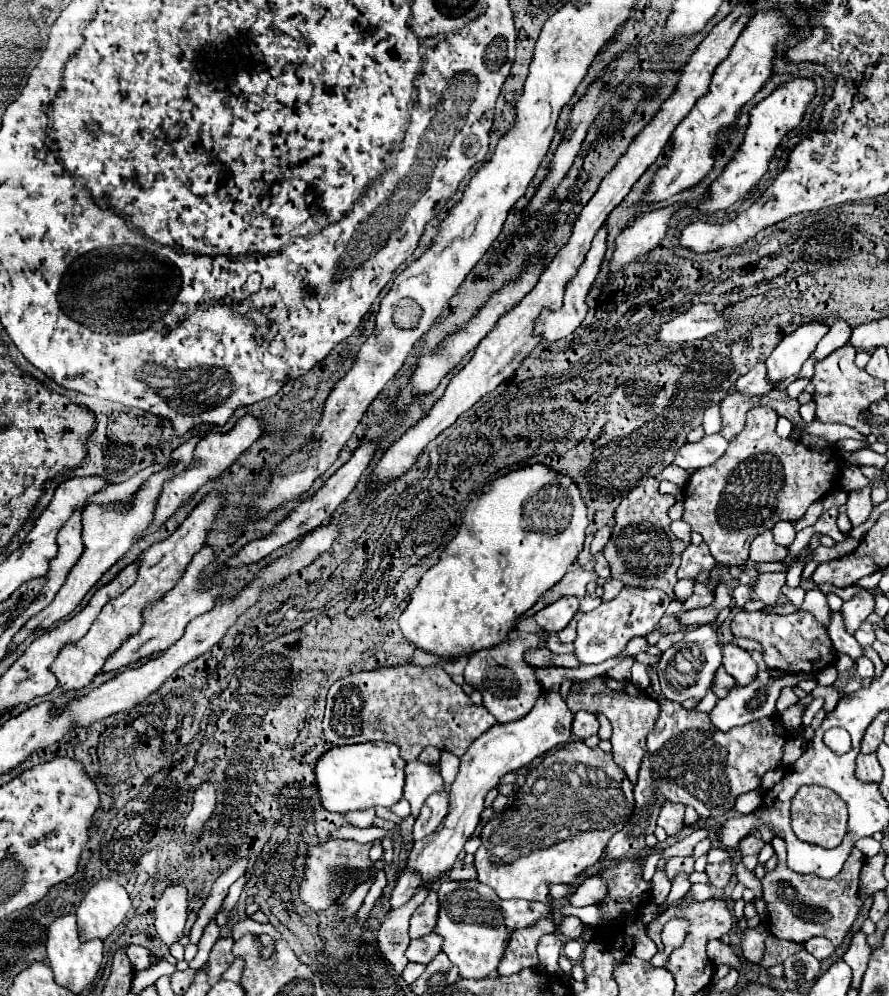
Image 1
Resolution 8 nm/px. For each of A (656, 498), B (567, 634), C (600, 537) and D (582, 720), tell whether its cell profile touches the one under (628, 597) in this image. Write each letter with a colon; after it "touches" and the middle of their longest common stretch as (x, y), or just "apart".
A: touches (647, 586)
B: touches (576, 628)
C: apart
D: apart

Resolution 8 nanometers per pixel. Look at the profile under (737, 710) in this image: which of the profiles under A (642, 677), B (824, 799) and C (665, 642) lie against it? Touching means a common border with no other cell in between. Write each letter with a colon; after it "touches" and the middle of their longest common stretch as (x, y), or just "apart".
A: apart
B: apart
C: apart

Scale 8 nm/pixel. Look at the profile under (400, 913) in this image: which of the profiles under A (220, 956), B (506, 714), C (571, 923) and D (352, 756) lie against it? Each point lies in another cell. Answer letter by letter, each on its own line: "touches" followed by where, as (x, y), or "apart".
A: apart
B: apart
C: apart
D: apart

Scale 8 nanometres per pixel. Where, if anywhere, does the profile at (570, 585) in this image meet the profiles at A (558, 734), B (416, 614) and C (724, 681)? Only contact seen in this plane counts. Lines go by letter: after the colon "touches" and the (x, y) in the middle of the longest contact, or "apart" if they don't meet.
A: apart
B: touches (548, 589)
C: apart

